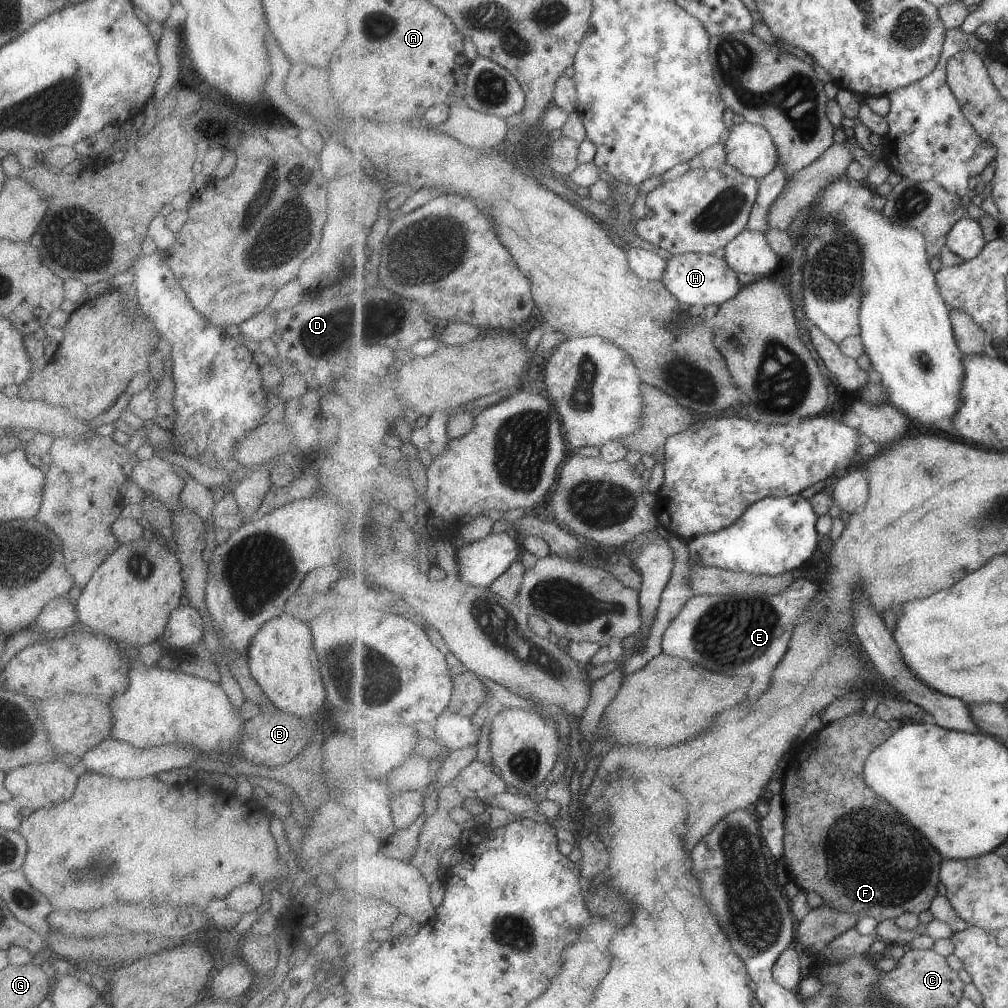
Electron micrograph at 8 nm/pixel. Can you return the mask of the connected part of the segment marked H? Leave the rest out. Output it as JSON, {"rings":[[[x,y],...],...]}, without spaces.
{"rings":[[[684,253],[672,256],[668,262],[662,282],[685,308],[695,305],[701,305],[703,308],[716,305],[720,308],[724,303],[738,296],[744,288],[739,282],[737,272],[731,268],[725,256],[717,258],[714,254]]]}

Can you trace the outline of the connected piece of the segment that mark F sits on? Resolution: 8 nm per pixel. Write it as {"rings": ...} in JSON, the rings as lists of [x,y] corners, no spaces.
{"rings":[[[864,711],[835,720],[812,740],[798,742],[781,779],[784,858],[790,881],[801,891],[818,893],[835,911],[872,916],[879,922],[896,920],[907,912],[920,916],[929,911],[944,863],[929,840],[911,828],[893,806],[879,800],[869,788],[863,794],[866,759],[894,731],[876,714],[868,716]]]}

